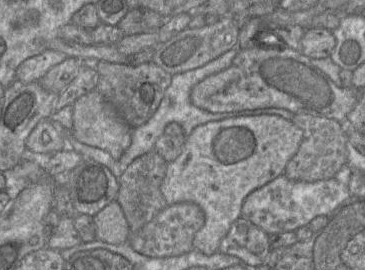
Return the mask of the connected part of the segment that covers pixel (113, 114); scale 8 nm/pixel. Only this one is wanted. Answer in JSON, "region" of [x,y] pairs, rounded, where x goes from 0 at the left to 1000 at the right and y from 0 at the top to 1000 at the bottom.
{"region":[[[266,333],[222,356],[197,393],[200,459],[195,493],[200,507],[227,533],[293,559],[312,589],[326,589],[359,533],[362,474]]]}

